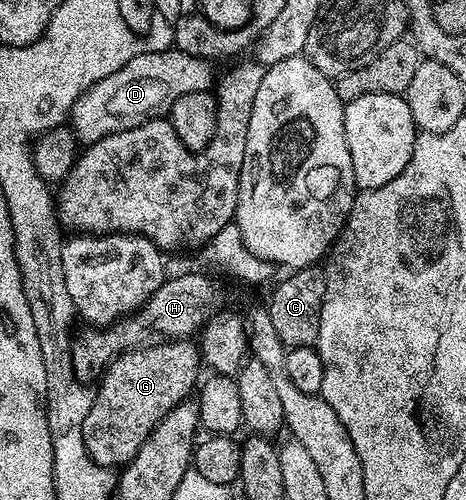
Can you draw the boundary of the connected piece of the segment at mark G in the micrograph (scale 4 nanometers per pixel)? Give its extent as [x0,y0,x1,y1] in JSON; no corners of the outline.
[82,339,201,465]

